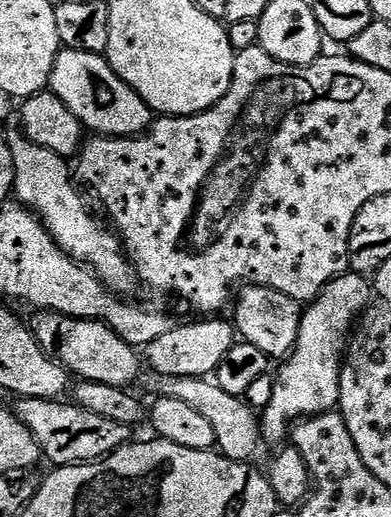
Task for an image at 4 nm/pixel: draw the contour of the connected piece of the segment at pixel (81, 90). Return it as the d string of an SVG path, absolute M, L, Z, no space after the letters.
M59 49L58 59L50 77L49 89L82 121L87 131L98 136L133 138L146 133L156 114L148 103L111 68L103 55L79 50Z

